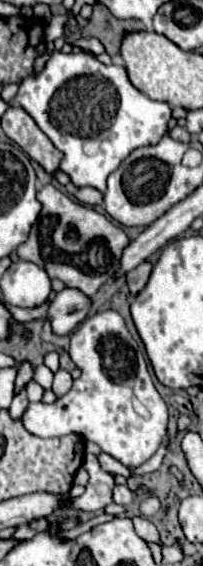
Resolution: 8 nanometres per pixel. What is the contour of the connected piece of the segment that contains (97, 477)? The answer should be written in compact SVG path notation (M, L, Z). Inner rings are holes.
M86 454L84 464L88 464L86 470L90 474L86 492L80 498L76 498L74 502L70 502L70 506L64 506L64 508L76 508L82 512L96 512L96 510L106 508L112 502L114 478L100 468L94 454Z

